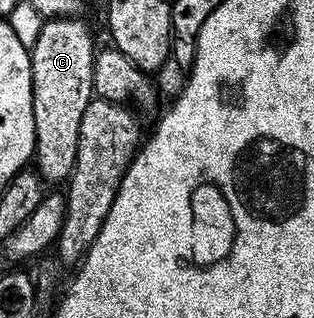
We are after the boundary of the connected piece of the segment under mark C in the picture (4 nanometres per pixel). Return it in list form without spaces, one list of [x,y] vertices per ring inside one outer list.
[[[52,17],[41,22],[38,41],[30,48],[32,56],[32,108],[34,109],[34,133],[36,149],[34,167],[45,184],[63,184],[74,169],[78,157],[78,128],[82,125],[82,113],[94,97],[94,61],[97,44],[92,44],[92,31],[80,17]]]

